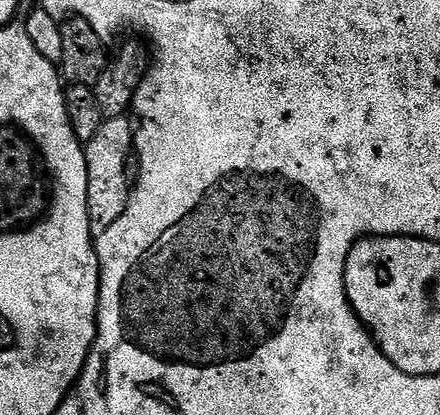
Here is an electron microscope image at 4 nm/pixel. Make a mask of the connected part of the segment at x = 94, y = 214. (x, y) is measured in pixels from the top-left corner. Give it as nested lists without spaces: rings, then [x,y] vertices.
[[[126,116],[103,119],[100,130],[96,130],[96,138],[85,141],[86,165],[88,166],[88,222],[90,233],[94,237],[104,234],[130,201],[132,191],[132,176],[126,173],[126,167],[131,167],[132,153],[135,151],[134,138],[136,135],[135,125],[129,124]]]

